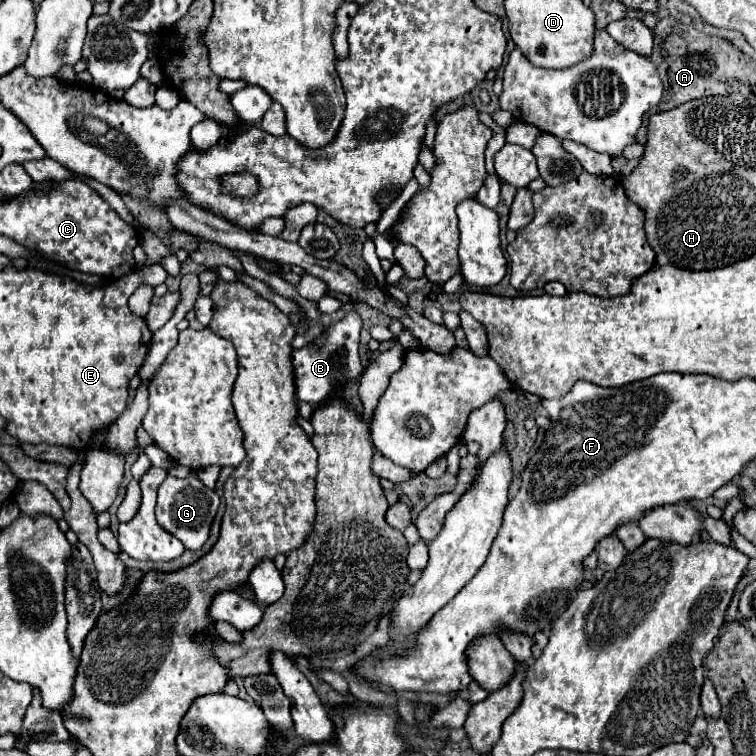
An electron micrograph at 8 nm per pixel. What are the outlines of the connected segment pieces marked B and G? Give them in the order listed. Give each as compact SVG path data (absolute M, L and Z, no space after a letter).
M348 314L342 322L328 328L324 334L318 336L316 344L304 346L292 352L292 368L294 368L294 384L296 384L296 398L308 404L318 406L326 398L330 398L336 390L336 384L344 386L350 378L356 378L362 372L360 356L358 356L358 336L360 336L362 320L358 314Z
M168 476L160 488L158 488L158 504L156 504L156 520L158 524L170 532L172 536L176 536L184 546L186 550L200 550L206 540L208 540L208 534L210 534L210 524L216 516L216 510L218 510L218 504L220 504L220 498L214 490L206 488L198 476L188 476L184 480L180 478L174 478L174 476Z

